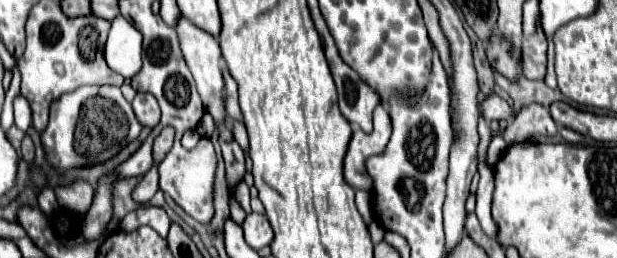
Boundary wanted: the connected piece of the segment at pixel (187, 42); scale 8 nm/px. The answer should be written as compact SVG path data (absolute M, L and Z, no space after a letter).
M184 16L178 18L176 22L176 32L178 32L178 40L180 40L180 48L182 48L182 54L184 54L184 60L196 80L196 86L198 86L198 92L202 96L202 102L204 102L204 108L214 116L214 120L222 120L226 116L226 110L224 110L224 78L222 78L222 52L220 52L220 46L218 46L218 40L204 32L204 30L198 30L198 26L194 26L192 22L188 22Z

